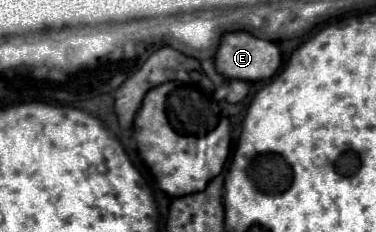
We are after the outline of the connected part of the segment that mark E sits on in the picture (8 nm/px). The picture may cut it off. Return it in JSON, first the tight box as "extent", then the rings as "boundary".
{"extent":[216,31,280,79],"boundary":[[[246,31],[226,33],[216,53],[216,69],[226,79],[270,79],[280,67],[280,49]]]}

